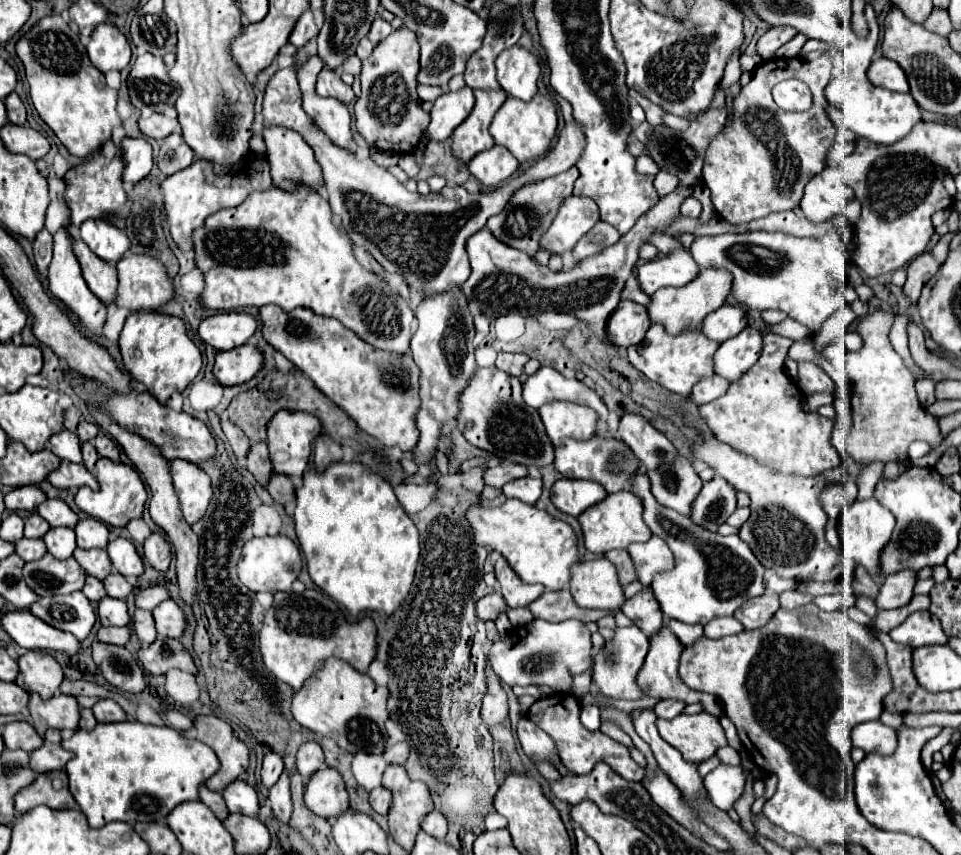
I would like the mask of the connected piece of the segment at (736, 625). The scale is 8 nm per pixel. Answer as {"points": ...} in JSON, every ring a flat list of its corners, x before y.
{"points":[[717,617,705,625,705,637,721,639,727,635,737,635,743,631,743,625,735,617]]}

